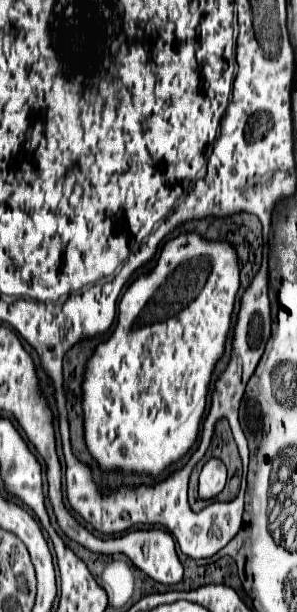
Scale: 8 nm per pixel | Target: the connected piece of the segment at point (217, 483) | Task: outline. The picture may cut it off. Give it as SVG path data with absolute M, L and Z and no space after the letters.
M211 459L203 465L199 475L199 497L201 499L213 499L217 493L223 491L227 479L225 465L219 459Z

